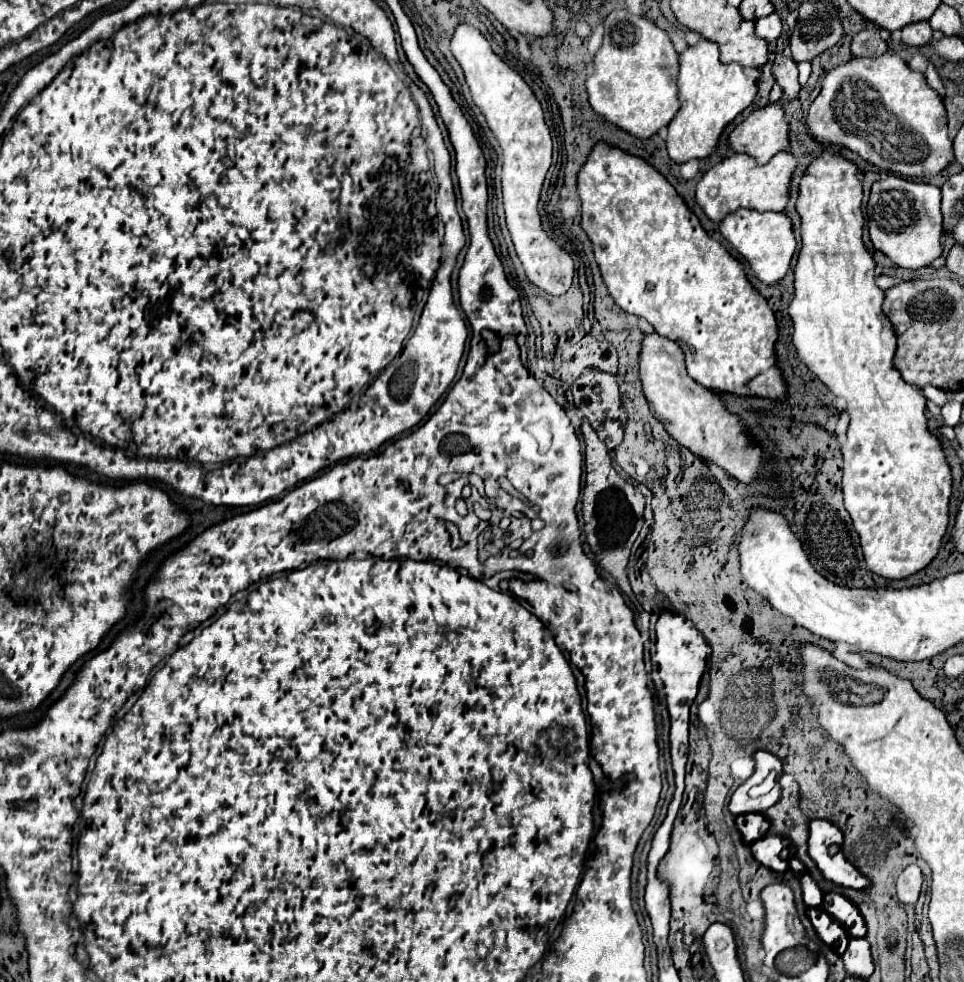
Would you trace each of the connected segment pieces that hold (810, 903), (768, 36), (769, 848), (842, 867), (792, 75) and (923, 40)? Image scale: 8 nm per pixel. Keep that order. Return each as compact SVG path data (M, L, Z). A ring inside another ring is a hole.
M801 875L801 889L803 889L803 901L807 907L819 907L823 901L821 889L815 885L815 881L809 875Z
M773 13L773 15L757 19L755 21L755 35L759 39L765 39L767 43L775 41L781 35L781 19L779 19L779 15Z
M767 835L767 837L751 843L751 853L763 867L769 867L769 869L781 873L789 867L787 857L783 853L789 847L791 847L791 843L787 843L787 839L783 839L779 835ZM781 853L783 853L783 859L781 859Z
M813 819L809 821L809 841L807 841L807 851L809 857L815 861L819 867L821 875L841 887L851 887L851 889L863 889L867 887L867 879L847 863L847 859L841 853L841 843L843 835L841 831L823 819Z
M779 53L773 61L773 77L775 77L775 83L783 89L781 101L793 101L799 95L801 85L797 81L797 65L793 63L793 59L785 59Z
M919 21L919 23L911 23L907 27L901 29L901 41L913 47L921 47L921 45L929 45L931 41L931 25L929 21Z

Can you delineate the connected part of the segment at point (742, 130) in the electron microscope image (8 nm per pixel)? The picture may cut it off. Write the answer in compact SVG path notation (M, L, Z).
M773 103L753 111L743 123L739 123L729 133L727 145L733 153L745 153L765 165L789 143L787 135L789 123L783 117L783 107Z

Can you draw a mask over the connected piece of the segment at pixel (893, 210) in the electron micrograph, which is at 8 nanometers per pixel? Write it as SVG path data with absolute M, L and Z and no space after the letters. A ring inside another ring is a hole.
M889 175L873 183L867 203L867 227L873 247L885 253L895 265L907 269L919 269L933 263L943 247L943 217L939 211L941 191L929 183L915 183L897 175Z

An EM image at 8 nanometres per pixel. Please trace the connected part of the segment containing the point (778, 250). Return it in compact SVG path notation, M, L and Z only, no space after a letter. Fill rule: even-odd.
M749 209L733 211L731 215L727 215L727 219L721 221L719 231L733 245L733 249L747 259L751 271L755 273L759 281L777 283L789 271L789 263L791 263L797 243L791 231L791 219L787 215L773 213L773 211L759 213L759 211L749 211Z

